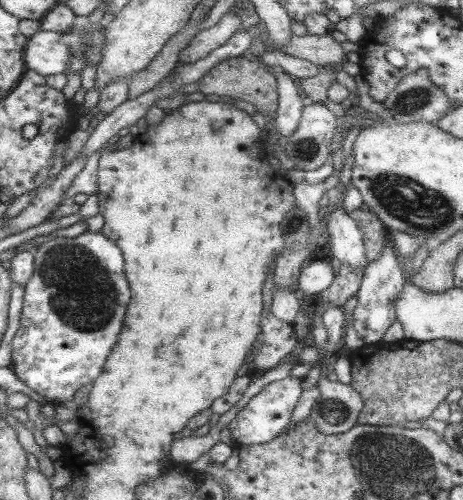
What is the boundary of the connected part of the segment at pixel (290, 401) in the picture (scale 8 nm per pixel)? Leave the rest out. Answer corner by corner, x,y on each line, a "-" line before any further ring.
285,377
283,380
266,384
256,396
252,396
248,400
246,406
242,407
235,417
227,419
226,427
230,431
234,442
238,446
264,444
277,438
287,428
292,408
296,406
296,400
298,400
300,392
302,392
302,388
300,388
300,379
297,377

